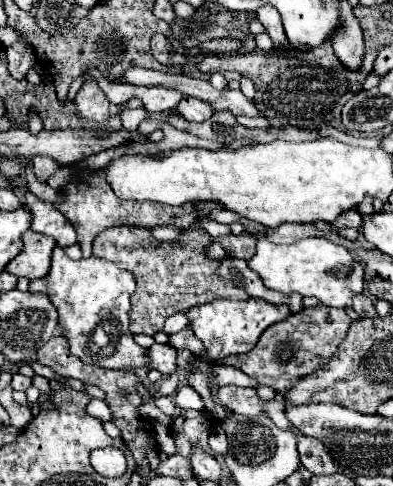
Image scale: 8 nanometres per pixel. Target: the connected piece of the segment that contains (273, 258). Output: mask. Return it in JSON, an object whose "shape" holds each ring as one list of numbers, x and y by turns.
{"shape":[[307,237,295,245,271,245,269,241,259,239,257,253,249,261,249,267,261,277,267,289,285,295,297,291,301,295,317,297,323,305,337,309,349,309,353,295,365,289,363,265,347,249,341,249,327,239]]}

